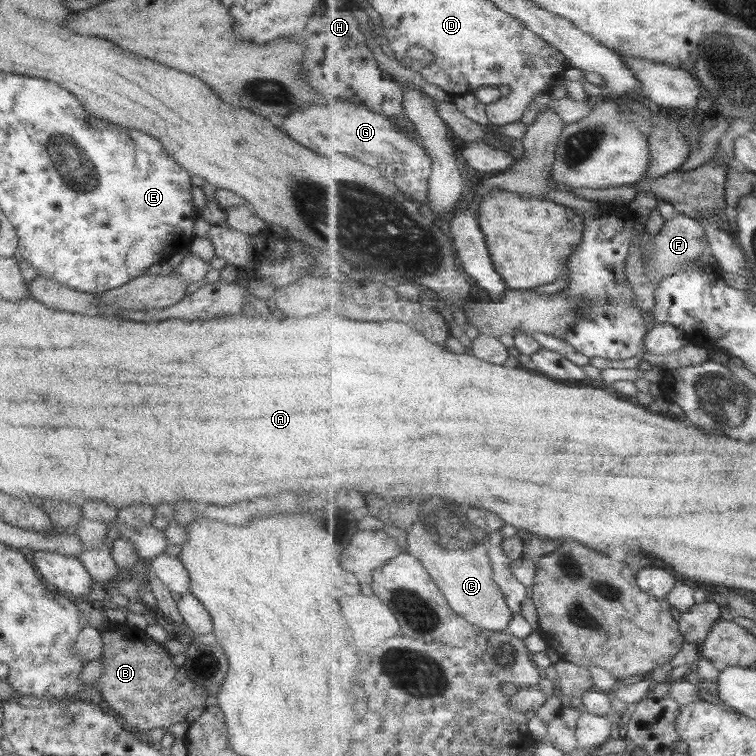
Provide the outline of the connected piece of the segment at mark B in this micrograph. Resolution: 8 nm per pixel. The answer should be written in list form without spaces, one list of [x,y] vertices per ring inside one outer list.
[[[124,624],[103,626],[99,632],[104,645],[100,658],[104,671],[96,688],[115,714],[131,724],[136,732],[147,732],[152,728],[168,730],[172,724],[186,720],[193,708],[206,708],[208,692],[204,686],[194,684],[183,667],[174,663],[173,656],[164,646],[154,642],[145,630]]]

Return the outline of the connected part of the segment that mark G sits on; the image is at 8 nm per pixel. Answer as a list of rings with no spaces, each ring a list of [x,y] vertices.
[[[329,101],[330,104],[310,104],[306,110],[296,110],[284,118],[282,130],[291,138],[317,154],[346,154],[382,170],[410,200],[426,205],[429,200],[434,158],[416,136],[400,130],[388,115],[380,114],[366,105],[350,101]]]

